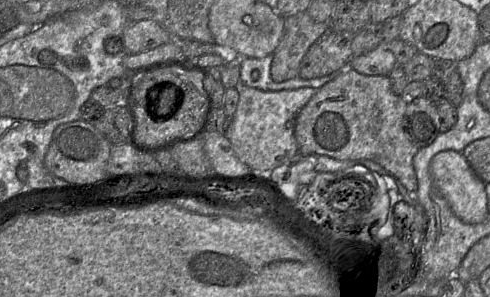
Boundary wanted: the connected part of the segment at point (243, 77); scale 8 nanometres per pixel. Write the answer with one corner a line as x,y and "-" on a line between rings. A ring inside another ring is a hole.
273,54
264,58
241,58
240,82
247,87
262,91
295,90
303,87
318,90
343,72
343,70
337,70
329,75
308,80
296,77
283,82
275,82
270,74
272,60

